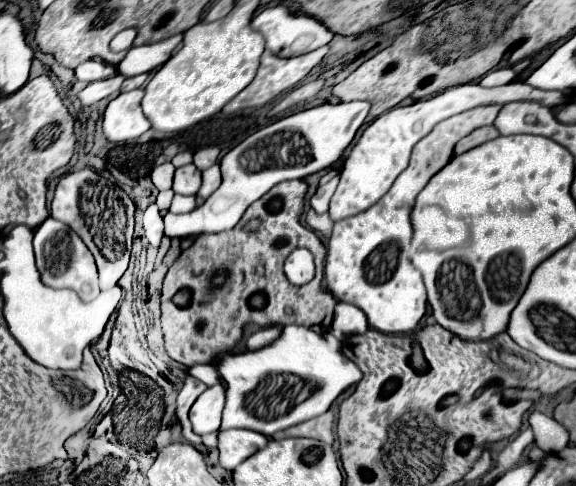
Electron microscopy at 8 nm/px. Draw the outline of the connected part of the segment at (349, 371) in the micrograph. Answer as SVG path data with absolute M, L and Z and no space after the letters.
M287 325L283 327L279 339L271 343L269 347L263 347L259 351L245 351L239 355L227 353L219 363L215 365L193 365L189 369L189 375L203 381L207 387L215 385L217 379L225 383L225 409L223 409L223 423L220 430L233 428L251 429L257 433L263 433L271 437L277 431L283 431L291 425L303 423L307 419L313 419L329 409L329 405L337 399L339 393L343 393L349 385L355 385L361 379L359 367L349 361L343 351L341 343L331 333L315 333L301 325Z

